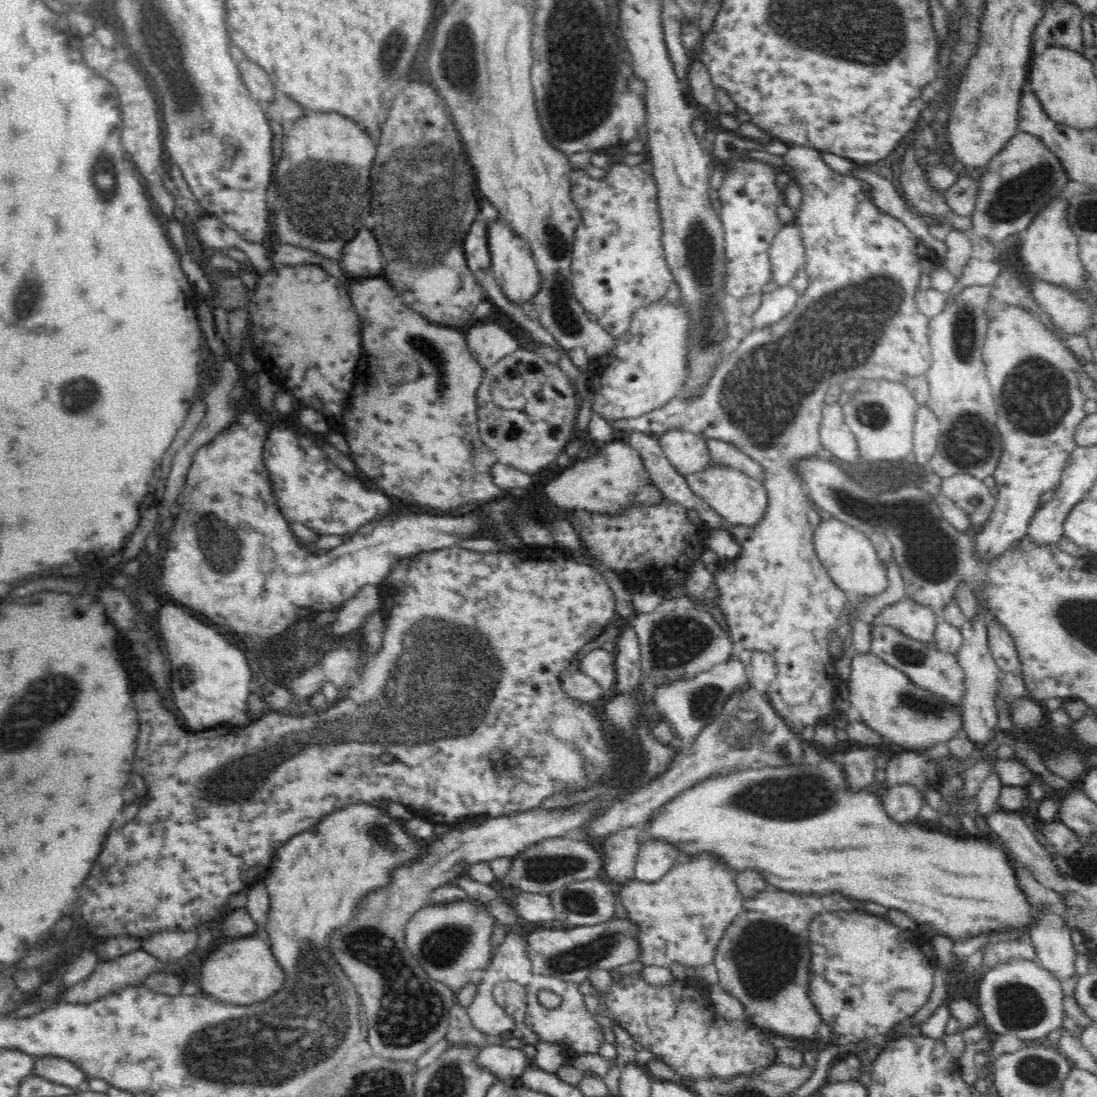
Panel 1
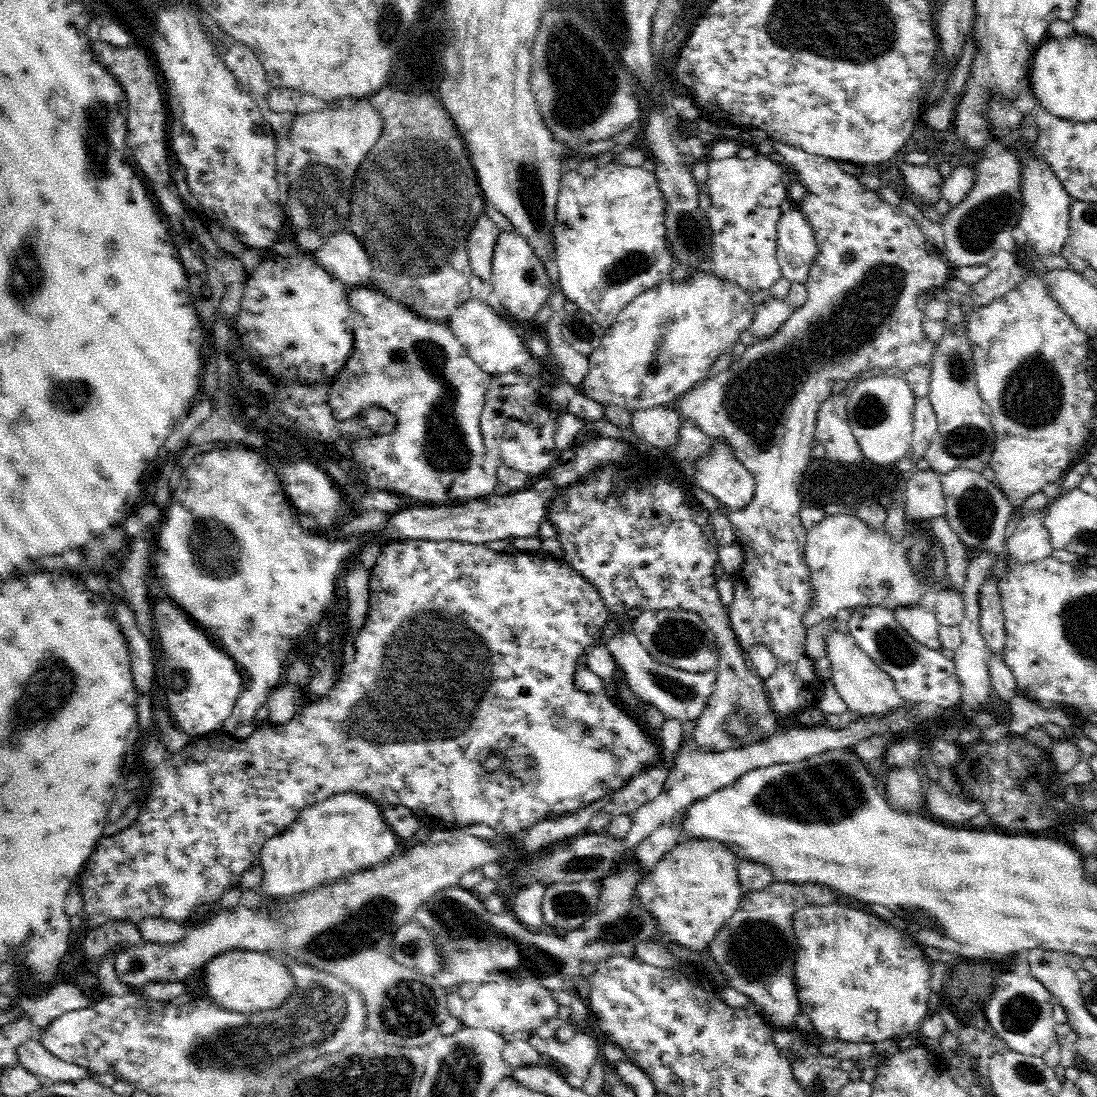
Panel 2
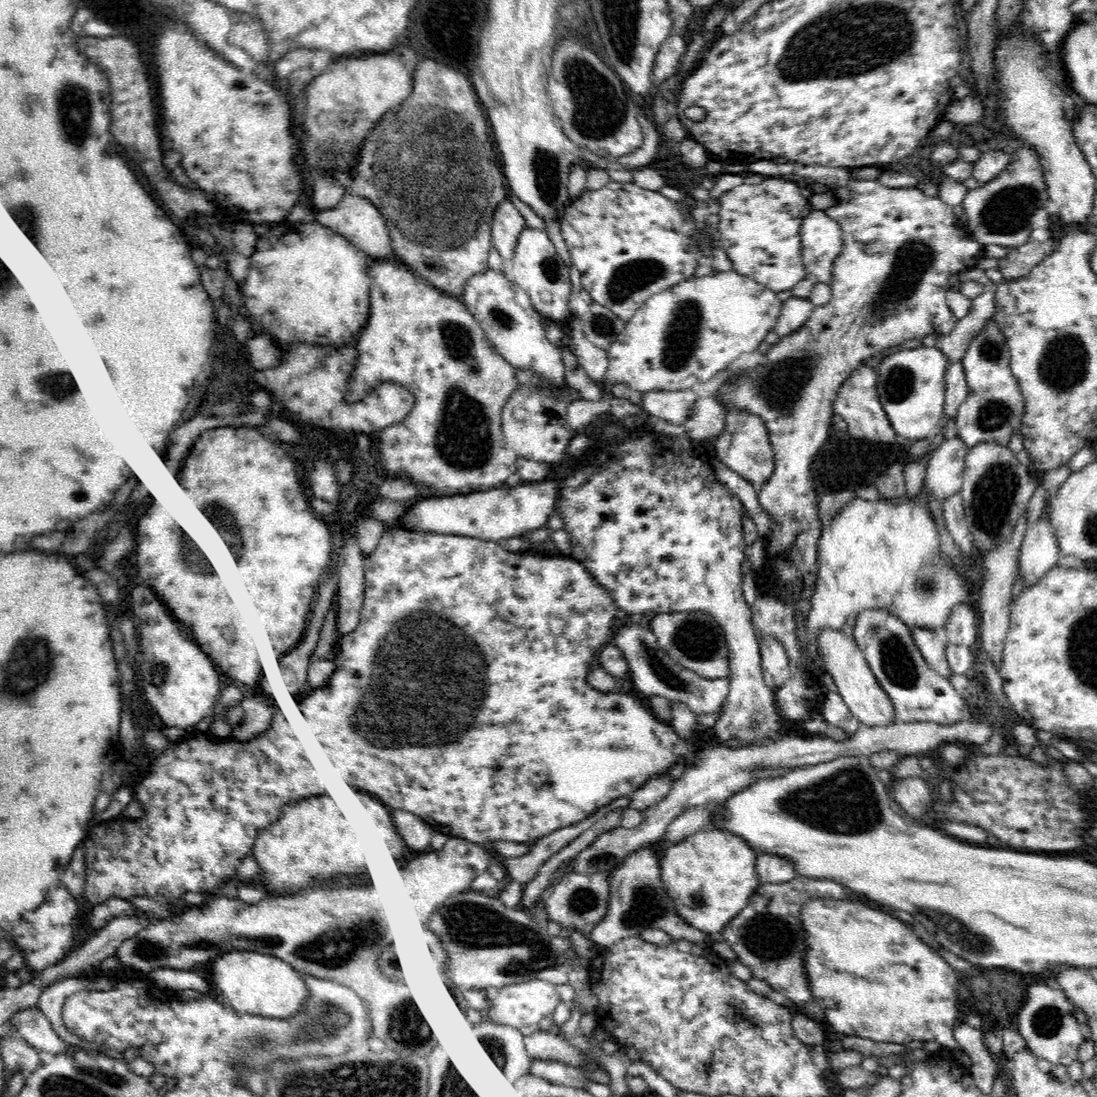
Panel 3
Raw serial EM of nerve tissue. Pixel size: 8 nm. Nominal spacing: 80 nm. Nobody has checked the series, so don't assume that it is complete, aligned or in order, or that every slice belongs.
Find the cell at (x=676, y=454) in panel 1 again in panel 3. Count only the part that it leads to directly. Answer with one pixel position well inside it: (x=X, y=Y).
(x=674, y=407)

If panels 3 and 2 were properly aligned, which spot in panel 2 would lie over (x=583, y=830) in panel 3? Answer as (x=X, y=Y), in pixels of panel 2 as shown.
(x=570, y=831)

